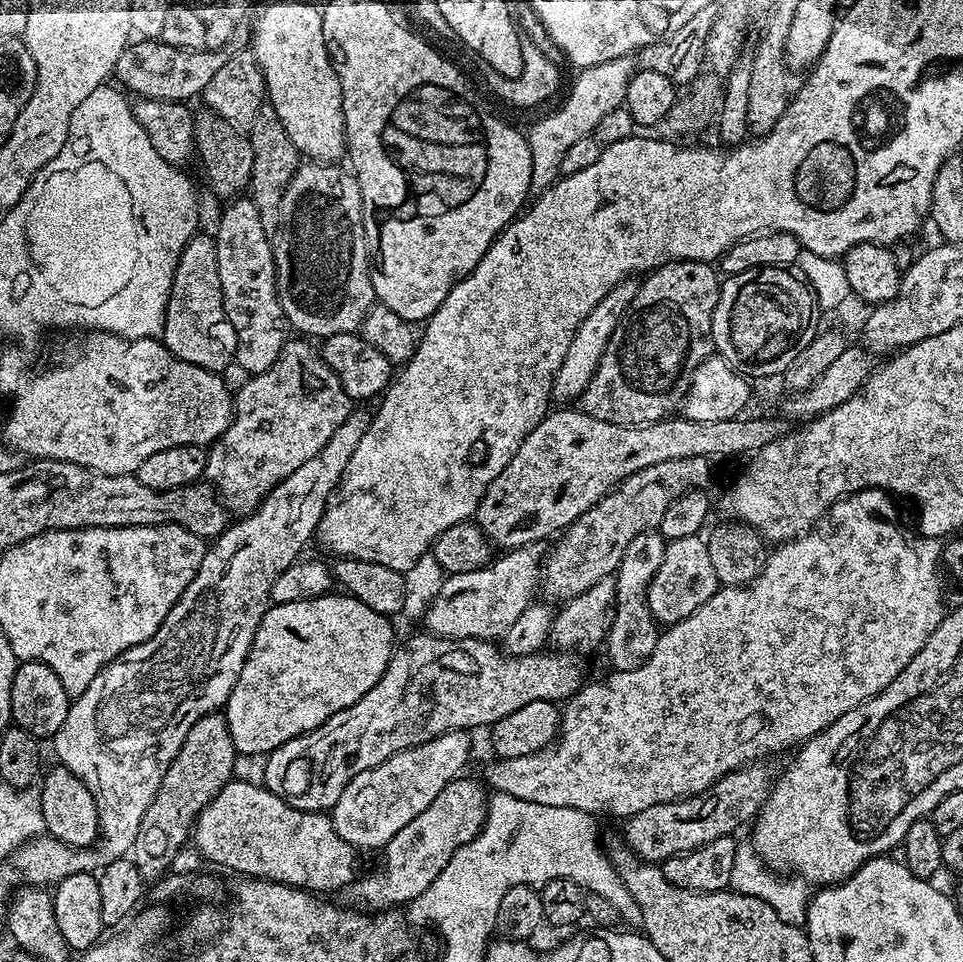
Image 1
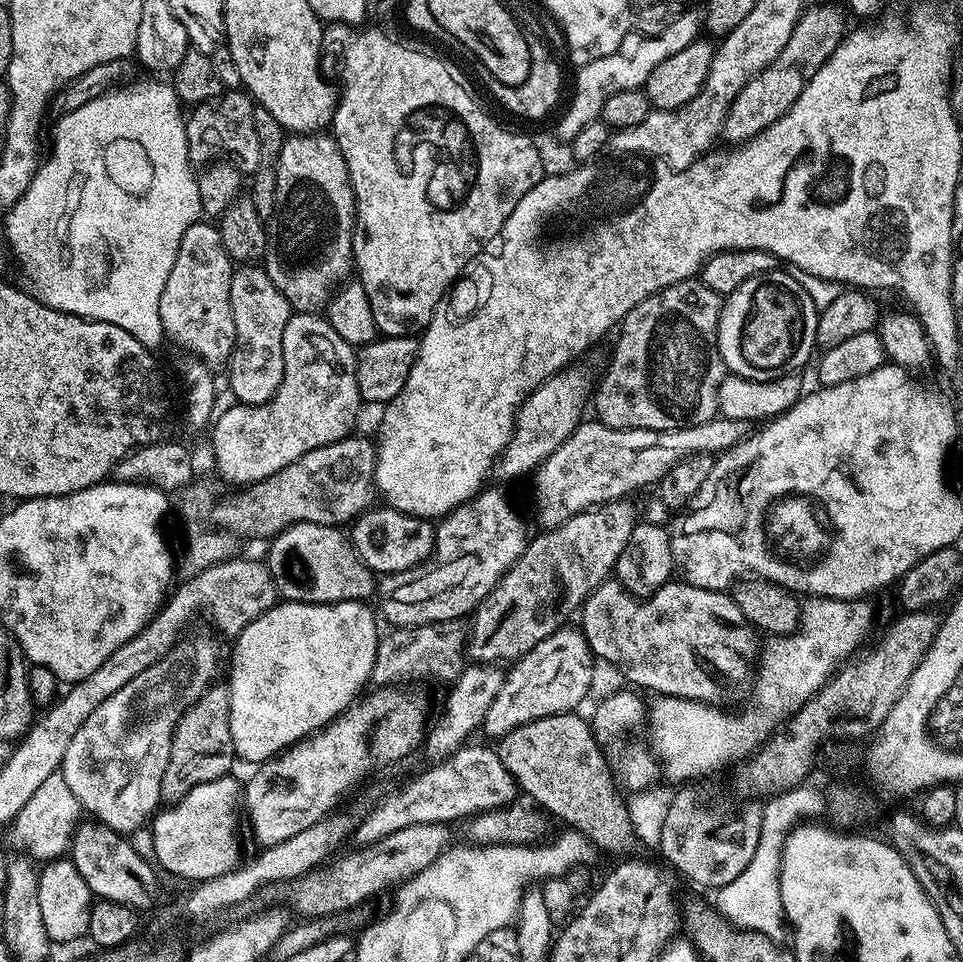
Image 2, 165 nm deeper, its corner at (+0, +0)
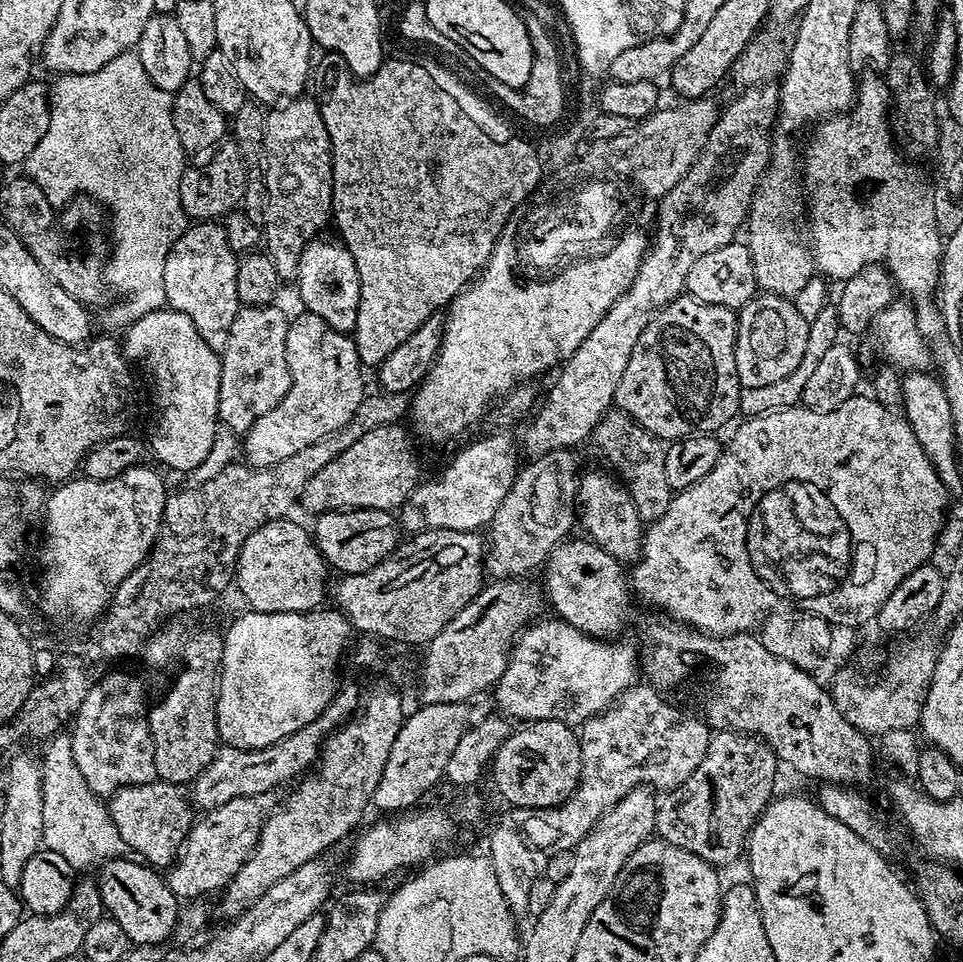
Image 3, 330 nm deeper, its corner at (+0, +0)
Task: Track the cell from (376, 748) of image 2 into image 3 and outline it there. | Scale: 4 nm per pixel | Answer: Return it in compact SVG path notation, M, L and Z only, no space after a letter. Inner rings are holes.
M259 796L234 798L226 806L218 806L203 813L204 820L197 819L188 832L180 855L167 869L166 879L170 890L181 901L187 902L195 896L206 896L210 892L219 893L238 874L238 870L250 858L264 828L265 801Z

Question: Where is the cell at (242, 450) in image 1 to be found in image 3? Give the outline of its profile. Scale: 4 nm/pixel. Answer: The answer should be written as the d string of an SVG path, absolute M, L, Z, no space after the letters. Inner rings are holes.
M307 310L301 313L291 317L286 334L286 362L292 375L290 390L274 410L262 414L242 436L242 456L252 468L282 462L282 458L298 454L298 450L318 442L318 438L334 434L334 430L354 418L354 410L358 410L366 395L355 339L326 326L318 314Z

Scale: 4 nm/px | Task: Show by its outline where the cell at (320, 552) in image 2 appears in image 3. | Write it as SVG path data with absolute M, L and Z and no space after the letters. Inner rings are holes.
M292 518L272 520L263 524L242 546L234 565L236 584L244 595L247 607L254 612L311 612L319 609L324 600L324 591L328 588L330 569L323 554L318 550L316 541L312 539L309 529L295 524Z

